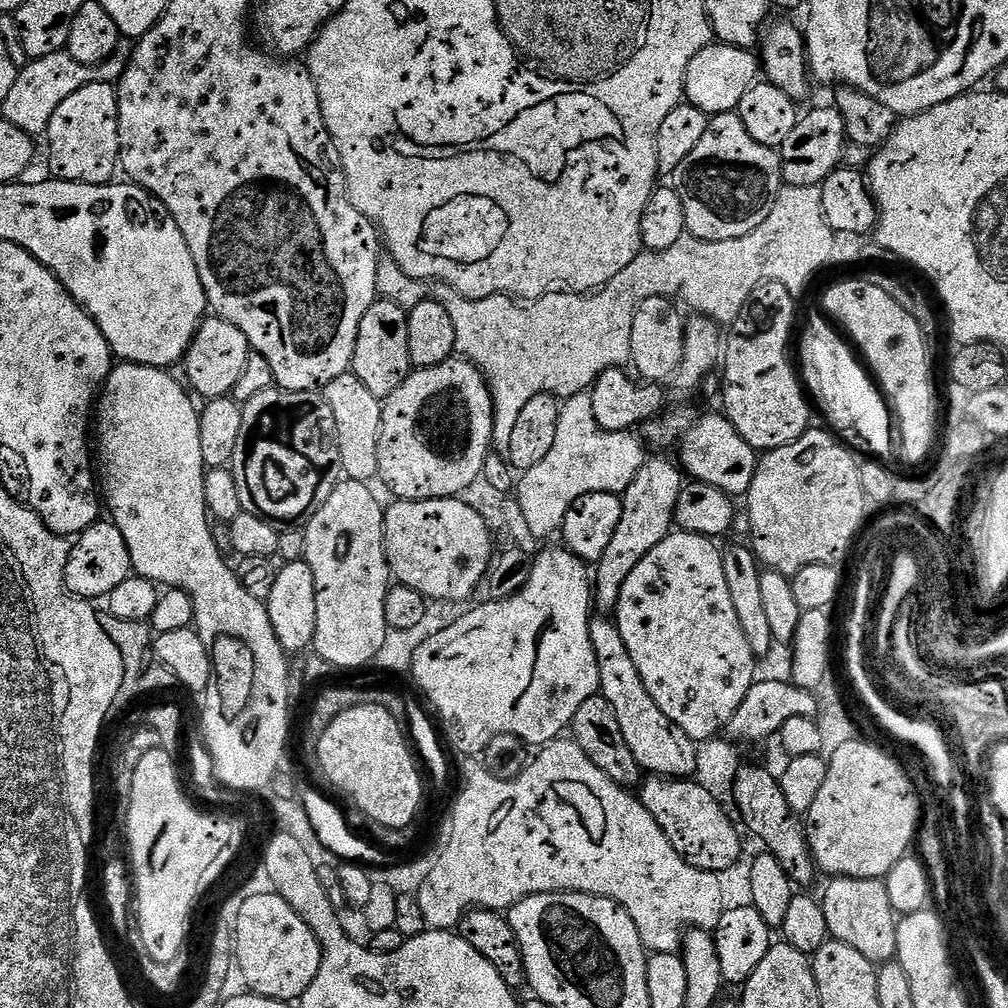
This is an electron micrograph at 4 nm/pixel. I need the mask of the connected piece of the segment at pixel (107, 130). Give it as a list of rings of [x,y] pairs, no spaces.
[[[95,83],[74,91],[54,111],[46,131],[47,138],[46,165],[55,179],[83,184],[113,183],[117,179],[120,163],[118,98],[115,87],[111,83]]]

